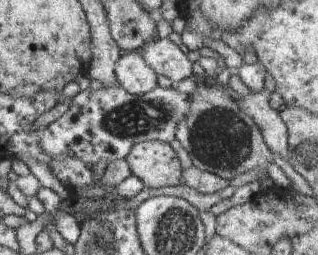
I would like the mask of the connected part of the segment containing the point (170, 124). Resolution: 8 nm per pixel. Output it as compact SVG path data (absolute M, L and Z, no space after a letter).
M120 85L104 86L96 90L87 88L75 95L70 108L44 129L43 148L46 154L55 158L75 155L92 166L98 161L110 163L125 158L130 153L131 147L143 141L158 140L170 144L175 139L180 120L190 111L191 96L180 92L174 85L168 88L156 86L152 91L139 96L129 94Z

